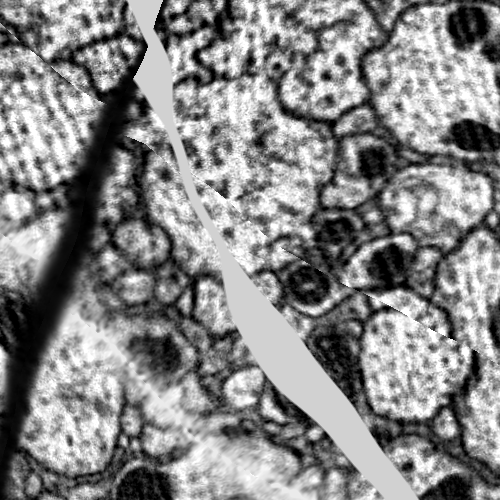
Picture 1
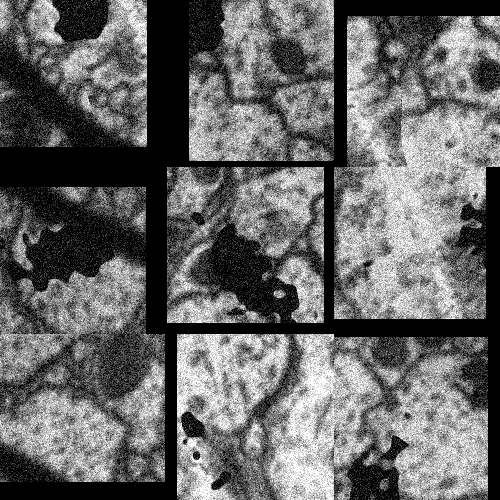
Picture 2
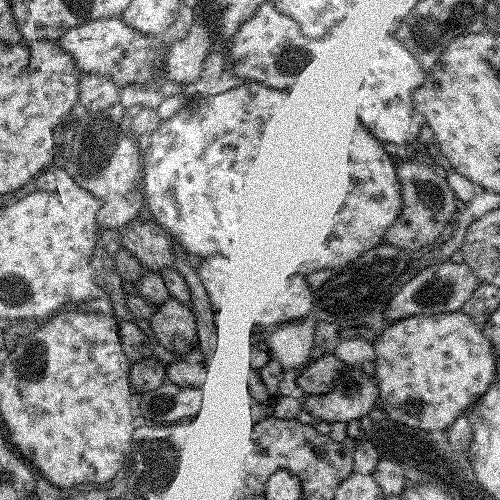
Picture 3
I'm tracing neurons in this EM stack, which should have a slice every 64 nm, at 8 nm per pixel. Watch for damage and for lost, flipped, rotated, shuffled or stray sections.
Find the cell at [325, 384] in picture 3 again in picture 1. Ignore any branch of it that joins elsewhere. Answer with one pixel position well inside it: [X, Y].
[243, 389]

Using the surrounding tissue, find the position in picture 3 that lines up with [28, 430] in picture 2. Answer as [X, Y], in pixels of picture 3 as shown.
[20, 226]

